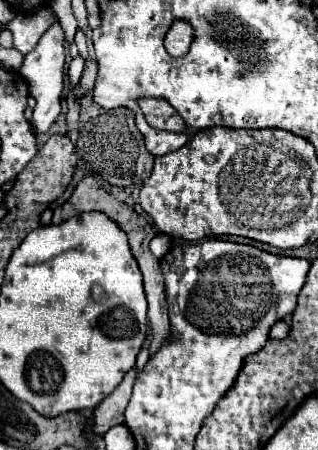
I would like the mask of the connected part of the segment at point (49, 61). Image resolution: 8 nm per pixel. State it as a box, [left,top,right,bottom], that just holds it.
[19,22,67,134]

